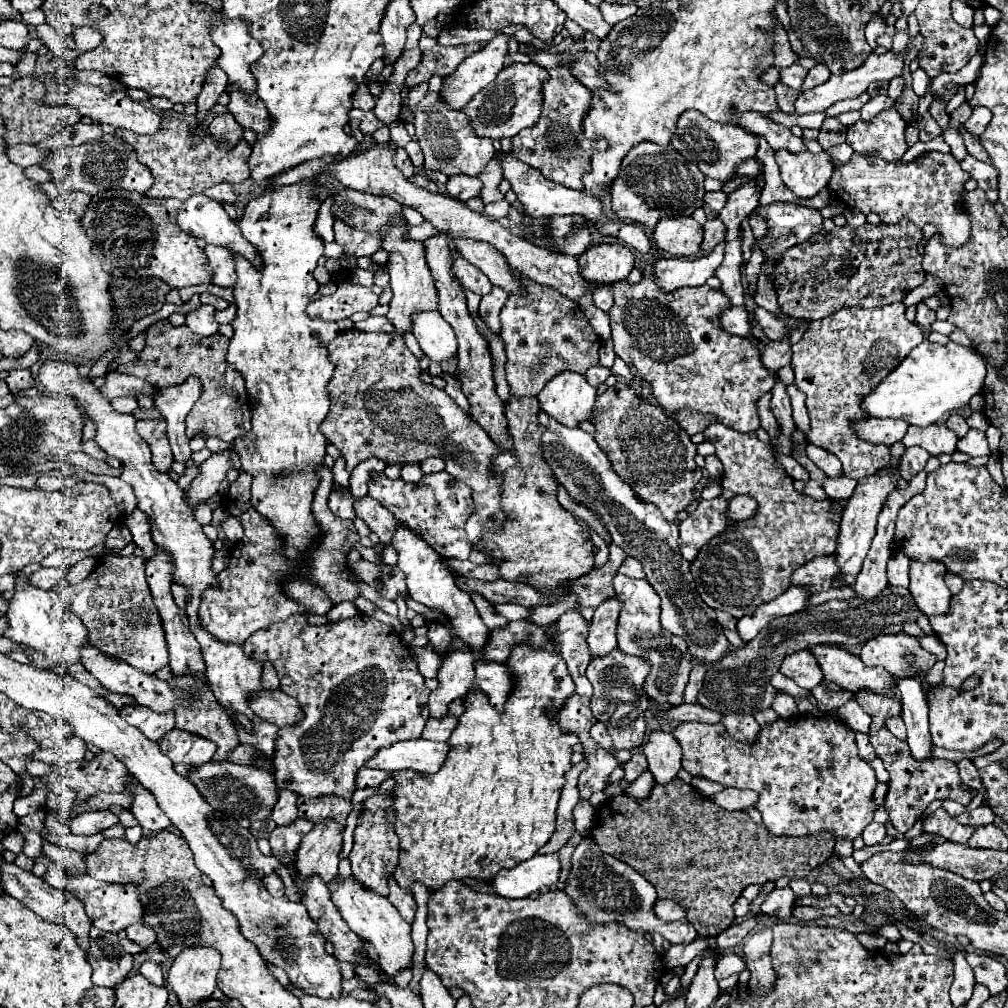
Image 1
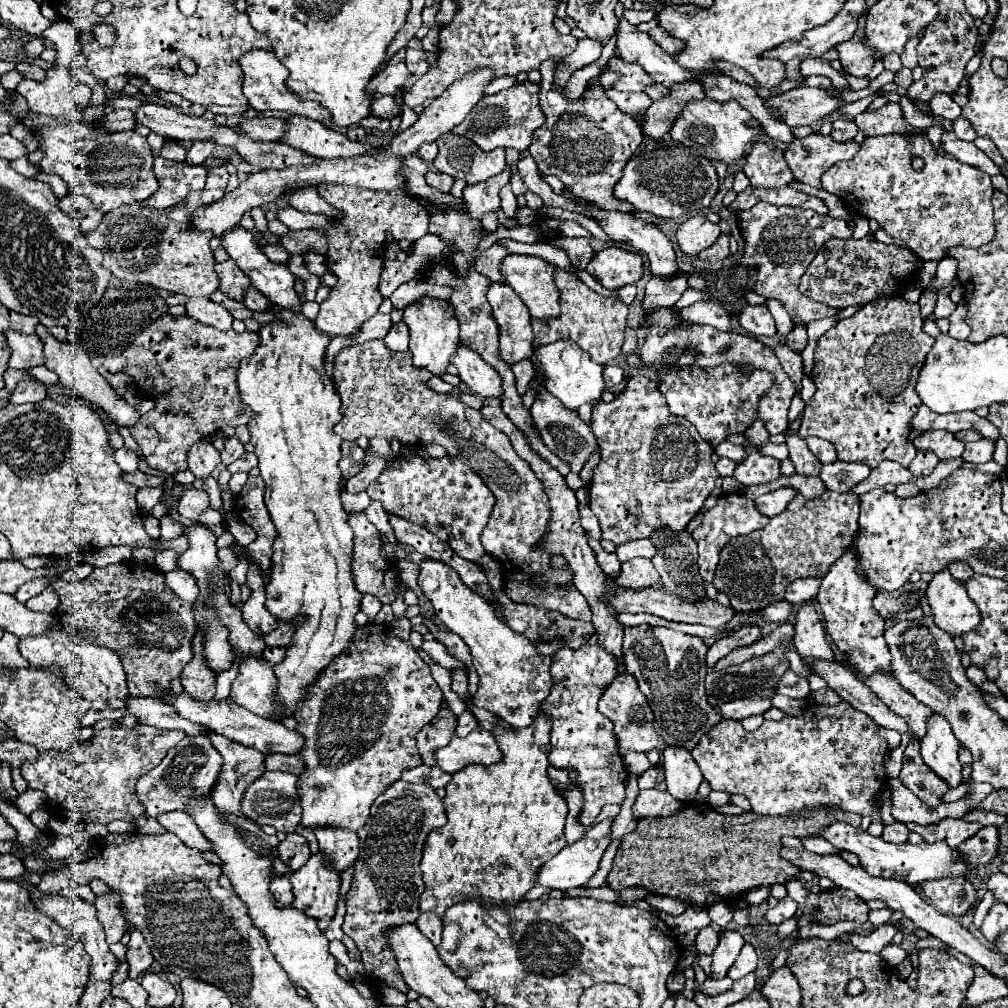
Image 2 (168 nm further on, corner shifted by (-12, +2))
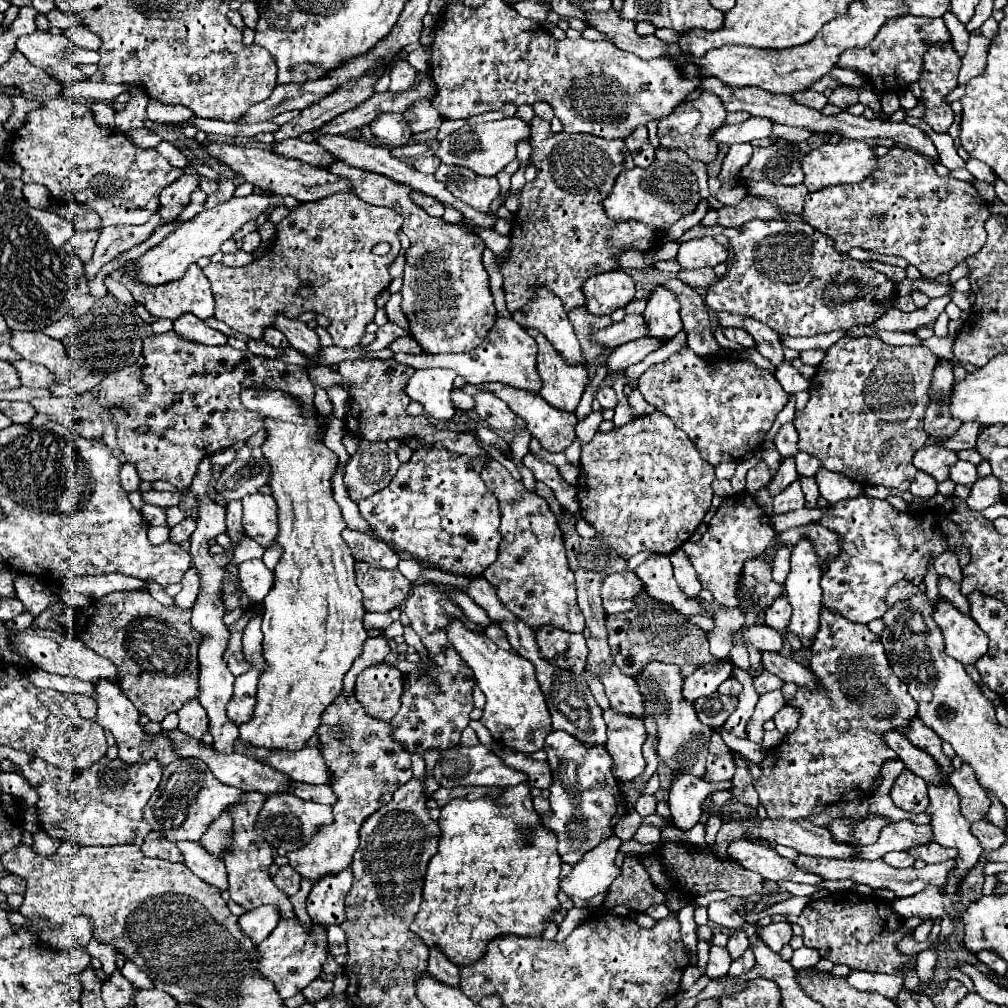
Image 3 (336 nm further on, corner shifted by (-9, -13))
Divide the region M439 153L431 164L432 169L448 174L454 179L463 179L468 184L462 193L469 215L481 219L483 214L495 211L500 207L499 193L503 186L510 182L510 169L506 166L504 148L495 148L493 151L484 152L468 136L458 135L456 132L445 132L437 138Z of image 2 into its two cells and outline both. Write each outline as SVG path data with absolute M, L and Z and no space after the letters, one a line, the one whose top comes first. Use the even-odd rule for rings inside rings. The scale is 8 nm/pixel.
M453 131L445 132L444 135L439 136L436 143L439 146L439 153L433 160L431 168L443 174L448 174L454 179L463 179L468 184L484 183L485 180L507 168L504 148L495 148L493 151L484 152L468 136L458 135Z
M510 169L492 176L484 183L466 184L462 193L462 200L465 200L469 215L481 219L483 214L495 211L500 207L499 193L503 186L510 182Z

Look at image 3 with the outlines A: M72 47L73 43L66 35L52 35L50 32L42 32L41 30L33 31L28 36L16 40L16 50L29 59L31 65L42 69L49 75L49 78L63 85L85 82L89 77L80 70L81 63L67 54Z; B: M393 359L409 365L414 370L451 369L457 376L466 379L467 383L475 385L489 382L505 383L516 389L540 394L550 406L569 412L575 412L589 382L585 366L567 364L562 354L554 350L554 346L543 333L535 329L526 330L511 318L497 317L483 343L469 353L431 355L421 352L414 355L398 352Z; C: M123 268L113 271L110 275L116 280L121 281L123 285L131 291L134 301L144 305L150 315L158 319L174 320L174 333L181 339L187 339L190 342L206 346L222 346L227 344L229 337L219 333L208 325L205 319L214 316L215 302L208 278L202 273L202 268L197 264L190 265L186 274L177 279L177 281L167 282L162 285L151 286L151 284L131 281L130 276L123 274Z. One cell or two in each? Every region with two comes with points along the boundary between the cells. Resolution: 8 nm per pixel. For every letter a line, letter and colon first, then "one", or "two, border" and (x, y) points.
A: one
B: two, border (527, 330), (536, 344), (536, 368), (542, 384), (538, 391), (539, 393)
C: two, border (174, 320), (184, 312), (192, 312), (204, 320)

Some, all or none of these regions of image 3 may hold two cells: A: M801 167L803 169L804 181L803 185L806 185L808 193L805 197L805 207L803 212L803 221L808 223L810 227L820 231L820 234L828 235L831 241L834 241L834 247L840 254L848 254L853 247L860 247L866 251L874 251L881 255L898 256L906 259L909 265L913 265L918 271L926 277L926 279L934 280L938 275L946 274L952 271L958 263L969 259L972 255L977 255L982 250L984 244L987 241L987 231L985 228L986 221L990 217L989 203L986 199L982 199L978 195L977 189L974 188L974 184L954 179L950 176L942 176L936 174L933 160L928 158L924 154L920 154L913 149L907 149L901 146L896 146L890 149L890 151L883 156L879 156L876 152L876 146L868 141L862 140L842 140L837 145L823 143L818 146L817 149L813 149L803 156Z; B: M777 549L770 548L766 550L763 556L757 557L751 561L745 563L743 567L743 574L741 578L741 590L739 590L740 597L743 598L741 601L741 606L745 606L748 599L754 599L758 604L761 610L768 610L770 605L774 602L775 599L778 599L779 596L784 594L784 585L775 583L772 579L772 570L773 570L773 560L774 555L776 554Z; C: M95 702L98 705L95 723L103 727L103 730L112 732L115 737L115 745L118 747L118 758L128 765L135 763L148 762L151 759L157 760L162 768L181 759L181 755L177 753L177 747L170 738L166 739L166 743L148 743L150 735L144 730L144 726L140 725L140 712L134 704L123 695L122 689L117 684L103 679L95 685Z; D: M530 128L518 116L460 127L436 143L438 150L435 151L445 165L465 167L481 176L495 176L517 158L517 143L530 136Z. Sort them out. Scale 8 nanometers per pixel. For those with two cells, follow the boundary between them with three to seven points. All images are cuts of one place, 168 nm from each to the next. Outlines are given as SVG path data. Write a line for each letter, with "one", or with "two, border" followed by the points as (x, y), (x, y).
A: two, border (879, 156), (877, 158), (878, 167), (859, 182), (833, 184), (808, 192)
B: one
C: one
D: one

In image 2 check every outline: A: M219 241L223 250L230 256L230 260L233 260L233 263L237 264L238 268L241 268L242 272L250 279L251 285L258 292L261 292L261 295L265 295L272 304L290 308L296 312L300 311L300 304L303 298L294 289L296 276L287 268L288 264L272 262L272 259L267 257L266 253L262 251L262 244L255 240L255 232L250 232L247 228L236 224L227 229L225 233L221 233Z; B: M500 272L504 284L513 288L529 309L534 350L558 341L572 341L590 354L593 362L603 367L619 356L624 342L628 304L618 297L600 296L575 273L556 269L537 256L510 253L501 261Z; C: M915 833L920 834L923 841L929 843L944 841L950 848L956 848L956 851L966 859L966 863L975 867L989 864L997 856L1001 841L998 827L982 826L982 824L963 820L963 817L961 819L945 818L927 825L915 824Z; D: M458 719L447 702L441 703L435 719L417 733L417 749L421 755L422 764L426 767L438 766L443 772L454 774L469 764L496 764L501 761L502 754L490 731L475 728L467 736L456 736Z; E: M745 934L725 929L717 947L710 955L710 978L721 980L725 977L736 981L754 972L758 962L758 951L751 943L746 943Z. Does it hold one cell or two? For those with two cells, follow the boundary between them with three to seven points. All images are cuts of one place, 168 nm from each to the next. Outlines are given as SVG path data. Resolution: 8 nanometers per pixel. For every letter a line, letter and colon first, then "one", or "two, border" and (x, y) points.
A: one
B: two, border (556, 269), (552, 279), (559, 292), (559, 313), (551, 318), (532, 317)
C: two, border (982, 827), (965, 839), (956, 849)
D: two, border (455, 736), (434, 751), (436, 764)
E: two, border (746, 943), (728, 968), (727, 976)

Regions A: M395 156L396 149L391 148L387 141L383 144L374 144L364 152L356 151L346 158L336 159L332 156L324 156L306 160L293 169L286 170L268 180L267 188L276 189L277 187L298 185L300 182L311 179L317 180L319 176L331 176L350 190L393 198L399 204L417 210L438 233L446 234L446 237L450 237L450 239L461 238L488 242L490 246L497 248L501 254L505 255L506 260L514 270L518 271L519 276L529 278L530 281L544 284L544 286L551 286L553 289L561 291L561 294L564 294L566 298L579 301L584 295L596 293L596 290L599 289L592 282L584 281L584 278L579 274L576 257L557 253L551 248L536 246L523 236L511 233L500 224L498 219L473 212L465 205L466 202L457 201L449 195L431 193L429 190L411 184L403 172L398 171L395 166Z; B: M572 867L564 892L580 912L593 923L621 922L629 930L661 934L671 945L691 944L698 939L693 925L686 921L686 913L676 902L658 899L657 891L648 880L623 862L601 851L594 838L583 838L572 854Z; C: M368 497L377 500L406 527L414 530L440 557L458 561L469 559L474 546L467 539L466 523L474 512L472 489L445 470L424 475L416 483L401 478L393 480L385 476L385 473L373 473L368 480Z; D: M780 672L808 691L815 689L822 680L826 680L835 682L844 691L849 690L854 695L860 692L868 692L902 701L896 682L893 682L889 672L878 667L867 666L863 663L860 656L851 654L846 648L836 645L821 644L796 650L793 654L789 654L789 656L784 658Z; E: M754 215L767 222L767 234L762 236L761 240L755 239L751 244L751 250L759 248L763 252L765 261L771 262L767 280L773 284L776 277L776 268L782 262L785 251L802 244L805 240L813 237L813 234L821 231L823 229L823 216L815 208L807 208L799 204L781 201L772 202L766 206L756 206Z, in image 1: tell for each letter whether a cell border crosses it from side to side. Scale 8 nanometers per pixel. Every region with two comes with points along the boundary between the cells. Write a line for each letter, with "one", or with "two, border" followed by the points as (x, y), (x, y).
A: one
B: two, border (657, 898), (653, 905), (653, 912), (658, 917), (664, 920), (685, 919)
C: one
D: two, border (810, 647), (817, 663), (824, 679)
E: one

